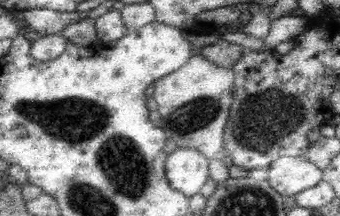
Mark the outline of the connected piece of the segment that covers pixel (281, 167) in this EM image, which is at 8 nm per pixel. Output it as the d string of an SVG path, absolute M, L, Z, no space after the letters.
M306 155L280 157L270 164L267 180L282 196L296 195L322 181L323 170L312 164Z

